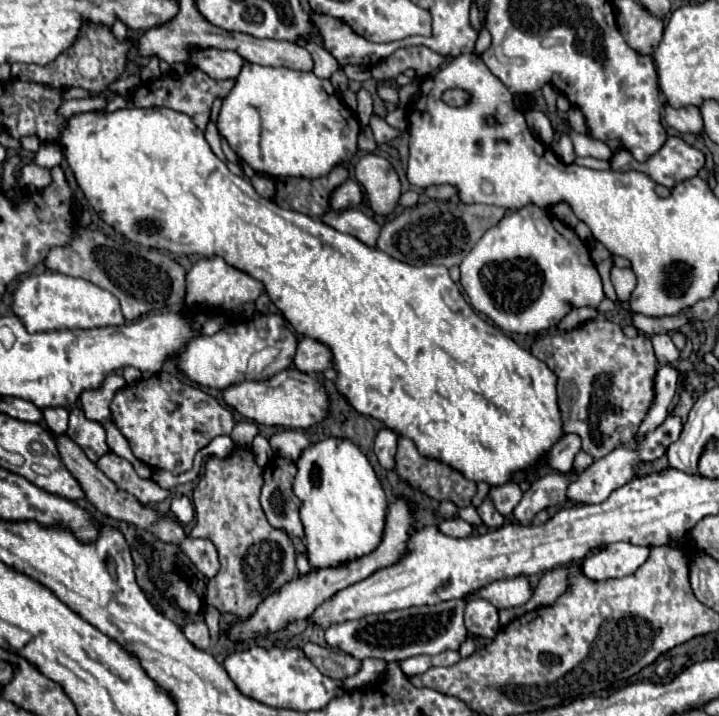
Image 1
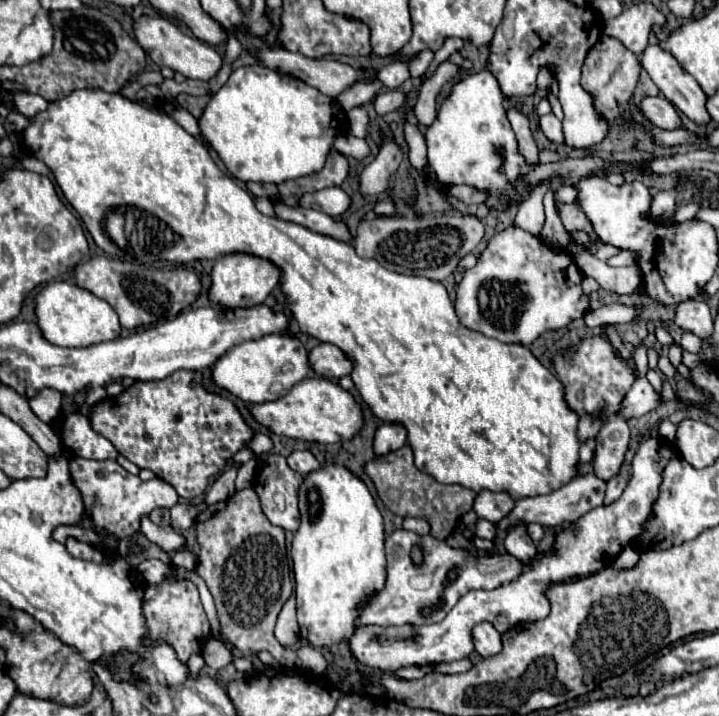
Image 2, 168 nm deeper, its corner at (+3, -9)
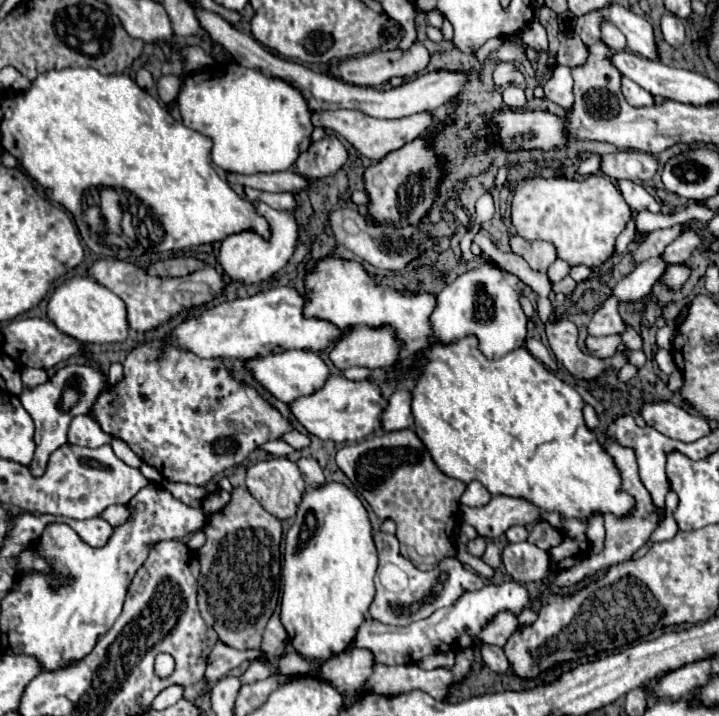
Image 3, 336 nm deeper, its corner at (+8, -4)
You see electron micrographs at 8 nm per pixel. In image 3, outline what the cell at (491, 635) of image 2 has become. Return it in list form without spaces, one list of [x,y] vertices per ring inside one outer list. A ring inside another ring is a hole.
[[[482,642],[482,644],[480,644],[480,654],[482,654],[484,664],[486,664],[490,670],[494,670],[496,674],[508,672],[508,660],[506,660],[504,650],[502,650],[500,646],[492,646],[492,644]]]

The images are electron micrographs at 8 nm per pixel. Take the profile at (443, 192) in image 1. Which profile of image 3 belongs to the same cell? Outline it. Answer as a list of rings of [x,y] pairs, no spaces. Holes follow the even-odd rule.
[[[622,150],[616,154],[600,156],[600,170],[614,180],[632,180],[632,182],[648,182],[654,178],[660,162],[656,156],[638,152],[638,150]]]

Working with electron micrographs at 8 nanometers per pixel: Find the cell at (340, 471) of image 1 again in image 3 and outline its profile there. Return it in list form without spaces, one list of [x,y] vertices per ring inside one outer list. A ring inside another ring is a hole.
[[[342,482],[306,488],[284,550],[284,592],[280,618],[298,654],[328,660],[344,652],[374,600],[378,552],[362,500]]]

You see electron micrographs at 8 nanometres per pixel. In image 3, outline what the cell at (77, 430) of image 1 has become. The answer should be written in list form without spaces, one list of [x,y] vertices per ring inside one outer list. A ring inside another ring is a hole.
[[[74,416],[70,428],[68,428],[68,442],[86,446],[86,448],[100,448],[104,444],[112,442],[112,436],[102,432],[102,428],[92,420],[90,416]]]

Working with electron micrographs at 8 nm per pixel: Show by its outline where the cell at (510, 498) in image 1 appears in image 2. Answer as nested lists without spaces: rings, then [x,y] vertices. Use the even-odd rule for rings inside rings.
[[[485,489],[485,491],[477,493],[473,511],[481,519],[497,523],[513,509],[513,505],[515,505],[515,499],[511,499],[507,493],[495,493],[495,491]]]

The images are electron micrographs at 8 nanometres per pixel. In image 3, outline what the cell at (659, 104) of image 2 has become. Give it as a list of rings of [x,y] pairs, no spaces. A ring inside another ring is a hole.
[[[628,78],[622,80],[622,92],[624,92],[626,102],[628,102],[630,106],[634,106],[634,108],[654,106],[654,104],[656,104],[654,96],[652,96],[648,90],[644,90],[642,86],[638,86],[636,82],[632,82],[632,80],[628,80]]]

